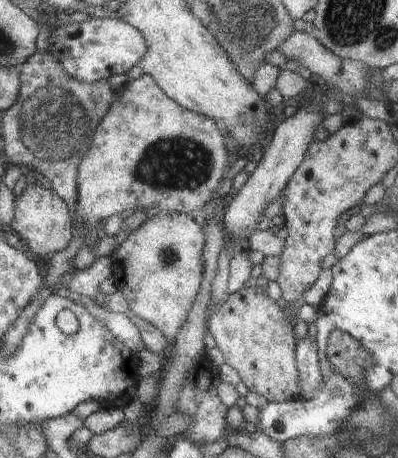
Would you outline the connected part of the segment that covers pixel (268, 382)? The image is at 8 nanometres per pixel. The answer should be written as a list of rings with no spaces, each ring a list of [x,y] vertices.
[[[250,286],[241,288],[238,292],[227,294],[227,299],[224,305],[221,305],[217,311],[209,312],[210,317],[207,318],[208,331],[211,332],[211,335],[213,335],[215,338],[216,346],[219,347],[221,353],[223,353],[225,363],[227,363],[227,365],[231,365],[231,367],[237,370],[237,373],[240,375],[240,381],[247,386],[248,391],[253,391],[259,395],[263,395],[268,402],[293,401],[295,403],[300,401],[299,397],[297,397],[297,395],[300,393],[300,389],[299,386],[297,386],[299,378],[295,359],[297,345],[297,338],[295,337],[293,331],[295,323],[290,320],[287,311],[279,308],[279,306],[271,298],[269,298],[269,296],[267,296],[263,290],[264,289],[259,286]]]

